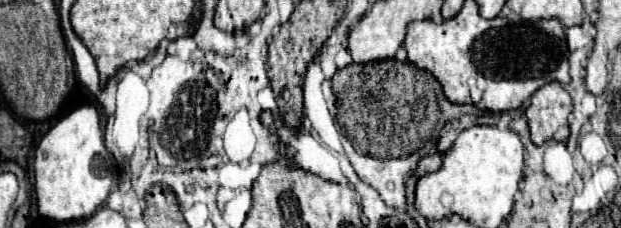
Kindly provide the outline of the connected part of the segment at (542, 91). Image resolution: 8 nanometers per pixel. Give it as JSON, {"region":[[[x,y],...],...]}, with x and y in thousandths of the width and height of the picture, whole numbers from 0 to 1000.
{"region":[[[899,355],[873,373],[857,417],[853,469],[847,478],[857,618],[863,636],[873,636],[882,610],[911,627],[918,487],[921,487],[921,434]]]}

